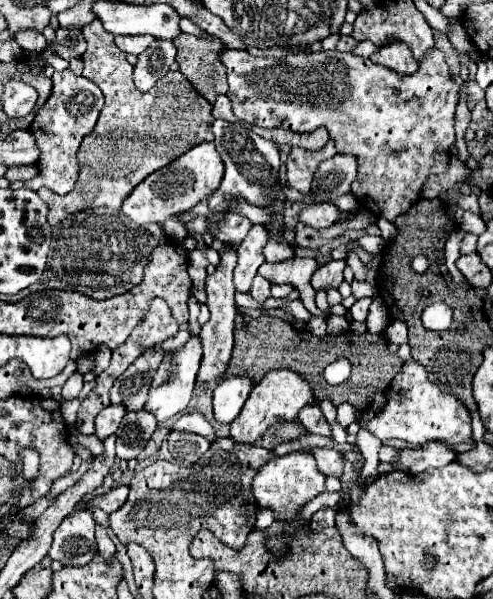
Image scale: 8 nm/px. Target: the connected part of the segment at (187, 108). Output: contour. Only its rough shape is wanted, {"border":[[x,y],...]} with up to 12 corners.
{"border":[[99,20],[83,76],[105,106],[77,186],[41,188],[51,226],[119,208],[151,172],[213,140],[211,104],[181,72],[149,92]]}

